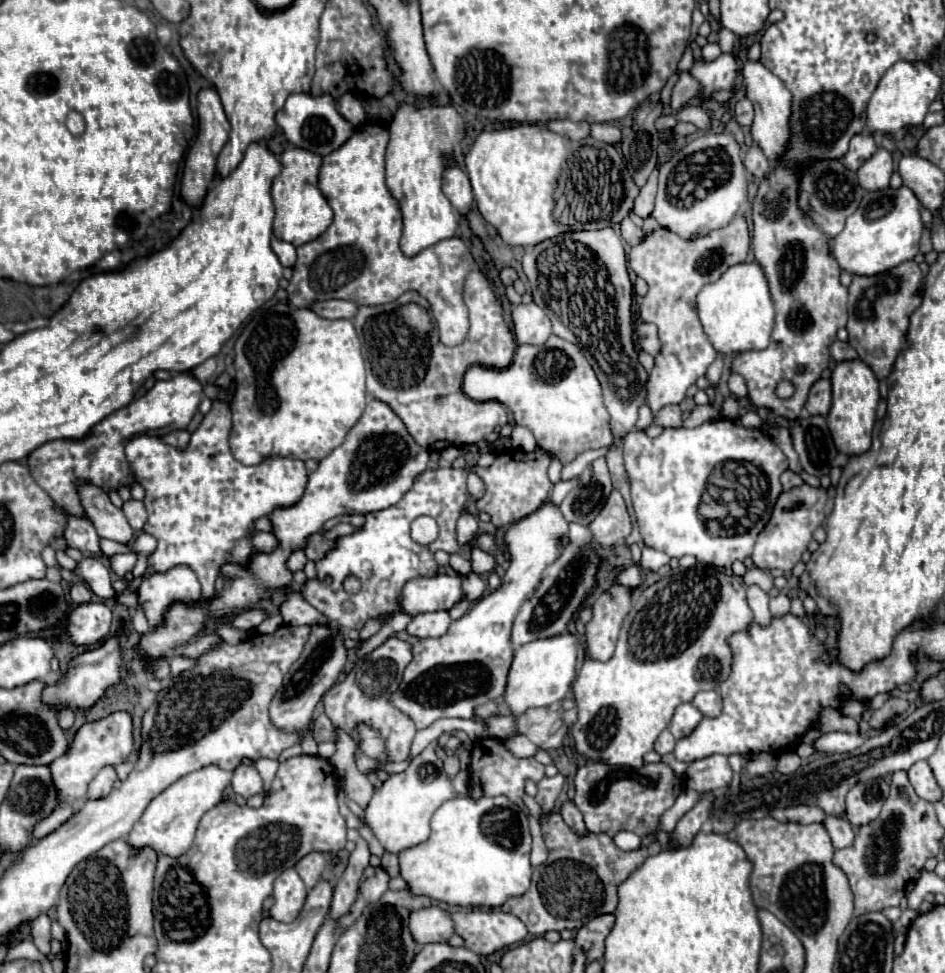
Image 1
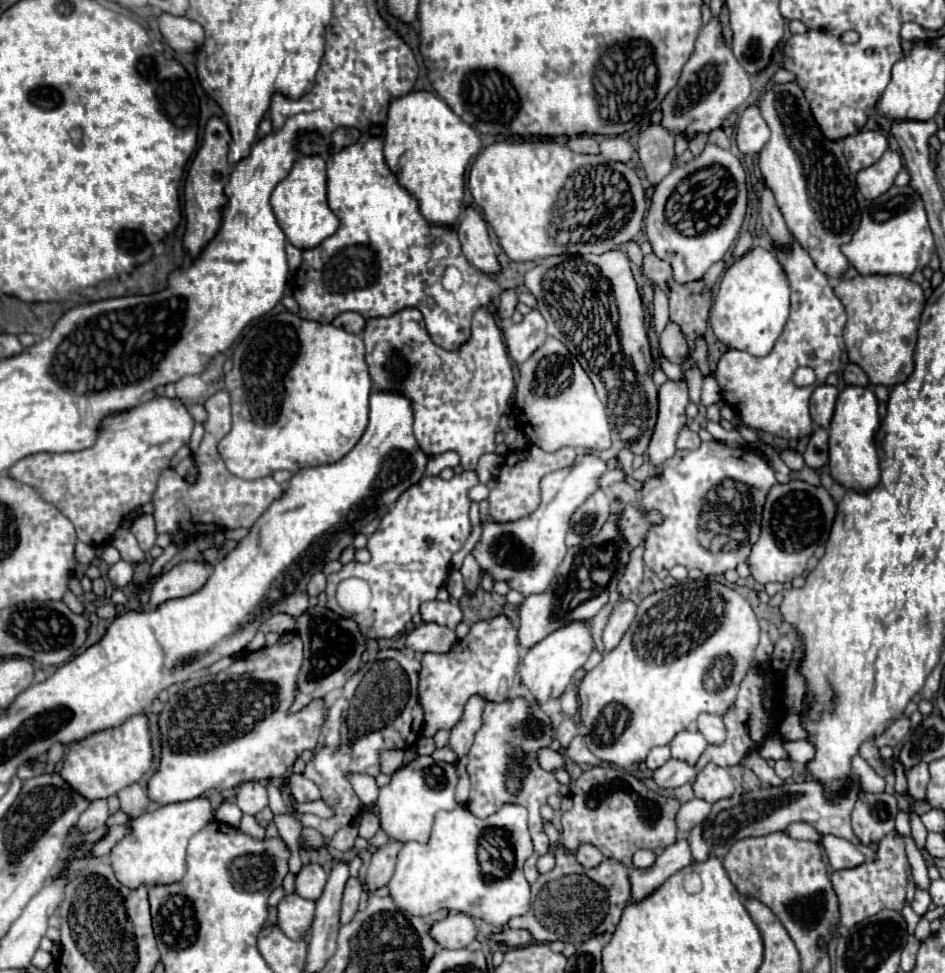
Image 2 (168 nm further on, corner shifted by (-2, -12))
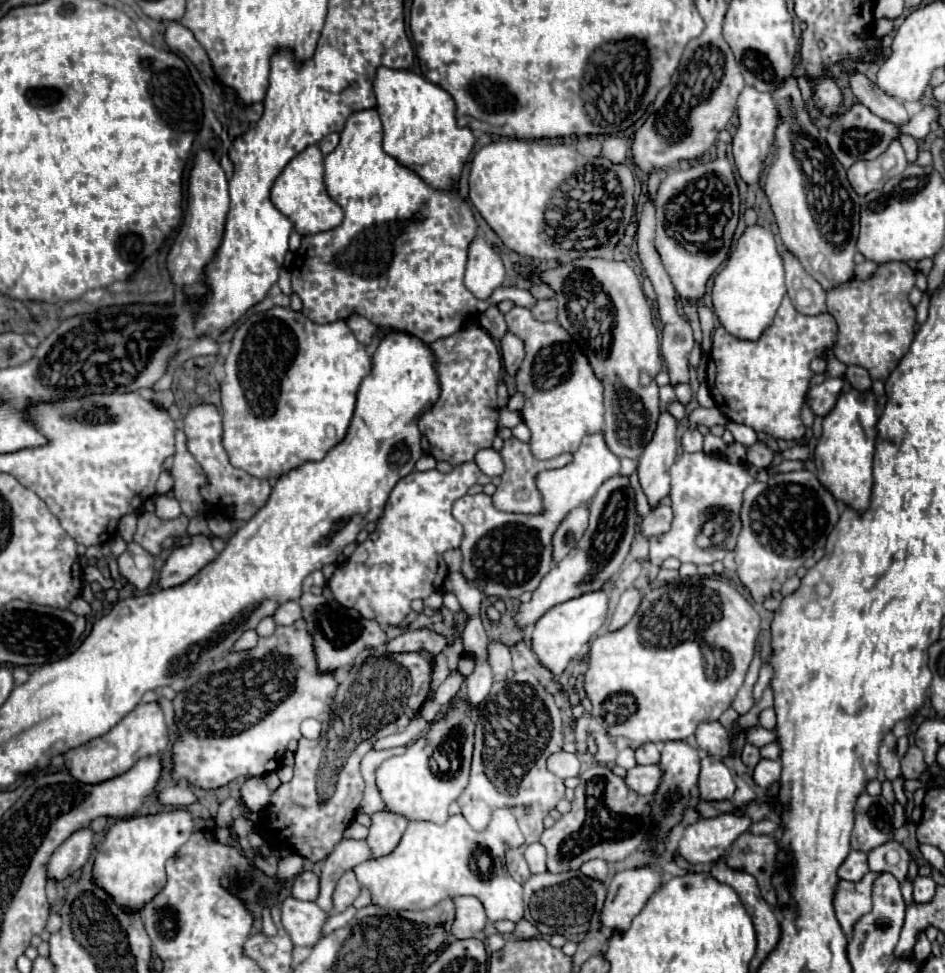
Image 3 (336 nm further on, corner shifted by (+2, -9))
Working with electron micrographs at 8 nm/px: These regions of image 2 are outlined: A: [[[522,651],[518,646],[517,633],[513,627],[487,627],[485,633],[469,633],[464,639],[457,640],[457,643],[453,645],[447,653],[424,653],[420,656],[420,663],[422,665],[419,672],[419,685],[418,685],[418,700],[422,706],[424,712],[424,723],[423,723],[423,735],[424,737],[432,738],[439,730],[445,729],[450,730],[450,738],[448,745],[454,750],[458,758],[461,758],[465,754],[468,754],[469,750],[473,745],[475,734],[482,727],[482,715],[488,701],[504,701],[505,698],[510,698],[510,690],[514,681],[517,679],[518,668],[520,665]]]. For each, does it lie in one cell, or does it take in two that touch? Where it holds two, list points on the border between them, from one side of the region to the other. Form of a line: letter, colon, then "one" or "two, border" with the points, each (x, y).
A: two, border (486, 701), (479, 693), (474, 693), (464, 703), (461, 716), (450, 730)

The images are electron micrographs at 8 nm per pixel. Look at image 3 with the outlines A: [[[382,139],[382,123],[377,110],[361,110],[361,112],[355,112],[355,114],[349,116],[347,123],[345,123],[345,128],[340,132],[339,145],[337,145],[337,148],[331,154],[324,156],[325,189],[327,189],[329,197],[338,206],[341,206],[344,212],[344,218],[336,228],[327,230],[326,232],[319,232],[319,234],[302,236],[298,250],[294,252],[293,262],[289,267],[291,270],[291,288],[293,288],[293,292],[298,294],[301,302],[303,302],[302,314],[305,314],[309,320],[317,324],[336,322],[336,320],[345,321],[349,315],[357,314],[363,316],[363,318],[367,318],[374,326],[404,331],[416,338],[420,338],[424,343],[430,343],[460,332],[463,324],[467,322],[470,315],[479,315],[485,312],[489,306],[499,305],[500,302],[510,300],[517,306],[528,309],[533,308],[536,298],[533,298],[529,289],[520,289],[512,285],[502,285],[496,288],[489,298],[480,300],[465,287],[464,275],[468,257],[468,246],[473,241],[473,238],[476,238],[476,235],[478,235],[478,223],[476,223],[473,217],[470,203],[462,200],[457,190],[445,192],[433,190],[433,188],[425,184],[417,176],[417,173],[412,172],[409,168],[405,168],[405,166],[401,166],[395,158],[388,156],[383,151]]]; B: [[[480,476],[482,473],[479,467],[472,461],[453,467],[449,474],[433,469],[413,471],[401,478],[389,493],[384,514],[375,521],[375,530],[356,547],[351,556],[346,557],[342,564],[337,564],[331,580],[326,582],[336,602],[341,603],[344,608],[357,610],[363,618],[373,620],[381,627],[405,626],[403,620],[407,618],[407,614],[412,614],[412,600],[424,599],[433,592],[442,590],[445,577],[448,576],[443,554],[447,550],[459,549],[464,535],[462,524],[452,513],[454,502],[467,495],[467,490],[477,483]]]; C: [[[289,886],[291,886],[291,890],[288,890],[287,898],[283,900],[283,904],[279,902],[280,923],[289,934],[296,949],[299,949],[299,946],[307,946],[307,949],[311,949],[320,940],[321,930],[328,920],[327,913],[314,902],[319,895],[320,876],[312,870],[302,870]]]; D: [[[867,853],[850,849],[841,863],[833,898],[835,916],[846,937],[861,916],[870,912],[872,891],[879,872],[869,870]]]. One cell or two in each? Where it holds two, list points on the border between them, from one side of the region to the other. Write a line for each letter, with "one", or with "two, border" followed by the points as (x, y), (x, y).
A: one
B: one
C: two, border (287, 893), (292, 894), (298, 899), (313, 901)
D: two, border (869, 870), (856, 881), (839, 879)

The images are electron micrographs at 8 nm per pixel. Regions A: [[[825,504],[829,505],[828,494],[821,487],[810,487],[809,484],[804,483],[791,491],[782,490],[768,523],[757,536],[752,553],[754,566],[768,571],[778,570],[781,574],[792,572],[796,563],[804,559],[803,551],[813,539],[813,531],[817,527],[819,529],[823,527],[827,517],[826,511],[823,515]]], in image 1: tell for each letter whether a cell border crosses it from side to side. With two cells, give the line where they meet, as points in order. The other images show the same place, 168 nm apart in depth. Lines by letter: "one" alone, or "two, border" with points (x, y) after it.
A: one

